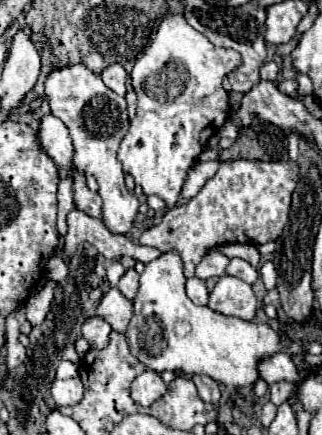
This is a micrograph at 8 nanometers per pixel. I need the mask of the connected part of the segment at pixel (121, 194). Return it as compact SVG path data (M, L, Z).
M76 63L64 69L56 69L46 79L46 95L52 109L52 115L62 119L70 129L70 137L74 141L74 167L86 175L94 175L98 181L98 195L104 201L104 225L114 231L126 235L138 215L138 199L124 185L122 163L116 153L122 139L128 133L128 109L126 99L108 89L98 75L94 75L86 65Z

